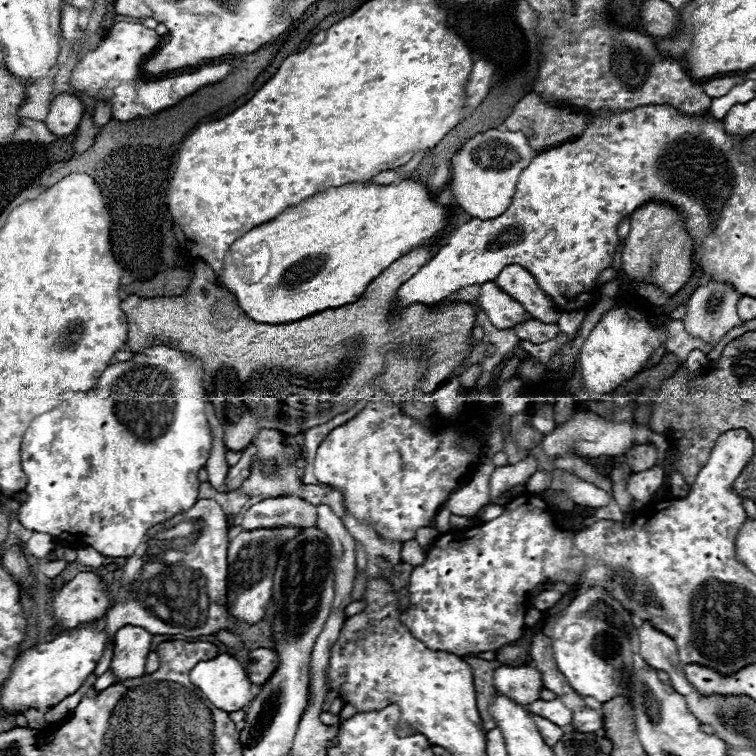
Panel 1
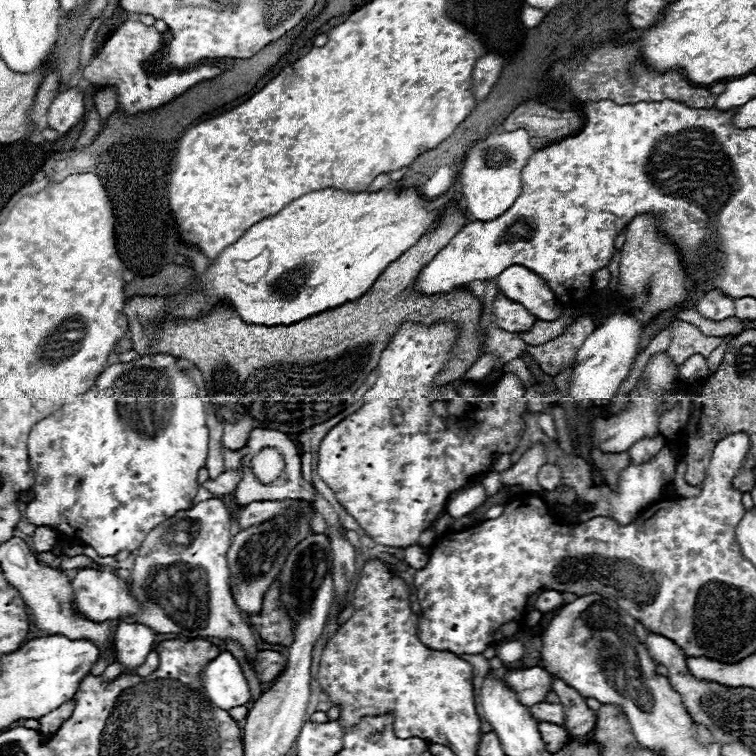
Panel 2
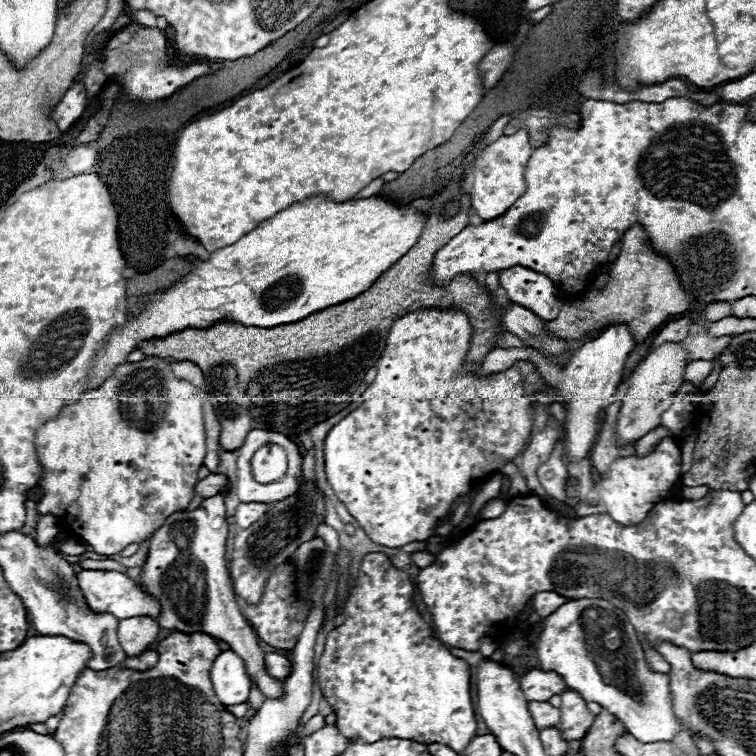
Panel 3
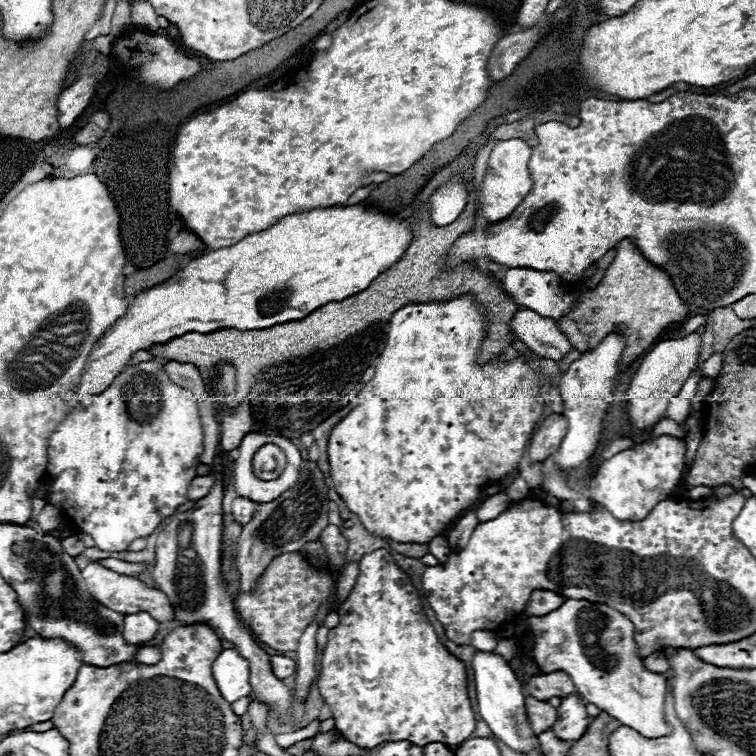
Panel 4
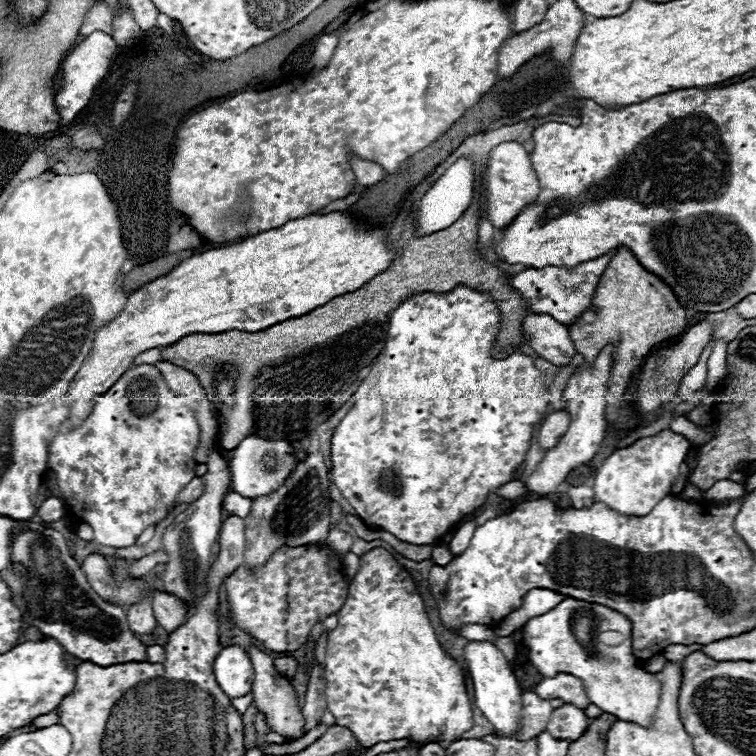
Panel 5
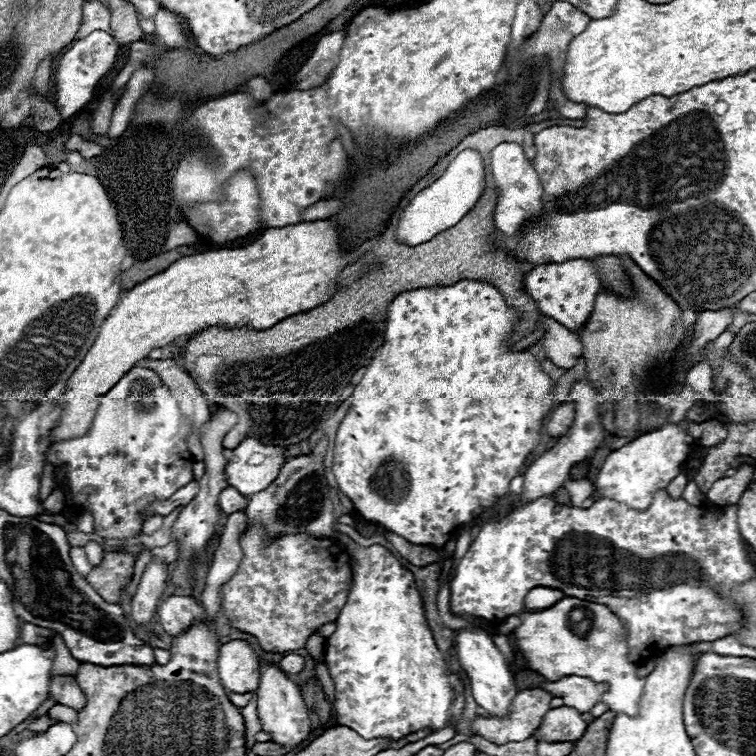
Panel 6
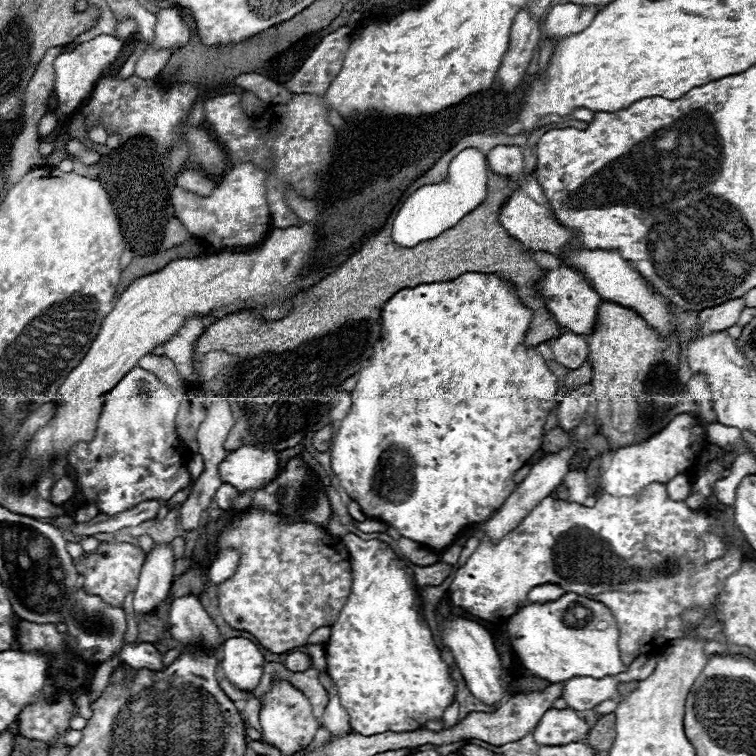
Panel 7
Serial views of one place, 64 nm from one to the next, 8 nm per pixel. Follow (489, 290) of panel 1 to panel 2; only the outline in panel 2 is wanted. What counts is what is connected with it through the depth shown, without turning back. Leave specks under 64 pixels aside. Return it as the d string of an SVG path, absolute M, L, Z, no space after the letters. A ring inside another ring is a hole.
M496 296L492 302L492 314L496 318L498 328L508 332L524 332L528 330L536 318L518 302L512 302L506 296Z

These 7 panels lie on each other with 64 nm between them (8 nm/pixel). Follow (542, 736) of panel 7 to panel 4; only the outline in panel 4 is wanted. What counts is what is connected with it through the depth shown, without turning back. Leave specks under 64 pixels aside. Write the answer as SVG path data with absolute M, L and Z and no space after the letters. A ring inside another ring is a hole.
M566 696L562 698L562 704L556 708L556 722L552 726L552 732L562 740L578 740L582 734L586 734L588 726L592 724L592 716L586 714L586 704L578 696Z

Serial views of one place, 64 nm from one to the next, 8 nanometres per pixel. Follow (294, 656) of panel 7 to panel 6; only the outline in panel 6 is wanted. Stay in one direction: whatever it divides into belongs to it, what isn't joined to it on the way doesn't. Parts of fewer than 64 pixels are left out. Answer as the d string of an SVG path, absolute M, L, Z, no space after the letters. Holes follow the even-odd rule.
M288 654L278 662L278 666L286 674L298 674L302 670L302 666L304 666L304 658L296 656L296 654Z

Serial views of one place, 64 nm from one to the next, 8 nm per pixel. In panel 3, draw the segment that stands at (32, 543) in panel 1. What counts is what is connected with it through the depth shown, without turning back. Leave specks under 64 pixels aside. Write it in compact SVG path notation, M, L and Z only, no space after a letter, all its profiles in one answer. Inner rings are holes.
M44 516L38 520L38 526L36 526L36 534L34 534L34 540L38 542L38 546L46 546L46 544L52 544L58 536L58 524L56 524L56 518L54 516Z

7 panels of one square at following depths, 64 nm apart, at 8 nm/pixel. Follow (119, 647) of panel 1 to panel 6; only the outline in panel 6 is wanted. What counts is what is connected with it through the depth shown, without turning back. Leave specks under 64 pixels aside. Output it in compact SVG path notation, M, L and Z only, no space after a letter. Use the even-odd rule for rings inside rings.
M152 560L142 578L140 578L140 584L138 584L138 590L132 598L132 606L130 606L130 616L132 620L146 628L156 612L156 606L158 606L158 600L162 598L164 594L164 588L166 588L166 578L168 578L168 570L166 570L166 564L160 562L160 560Z

